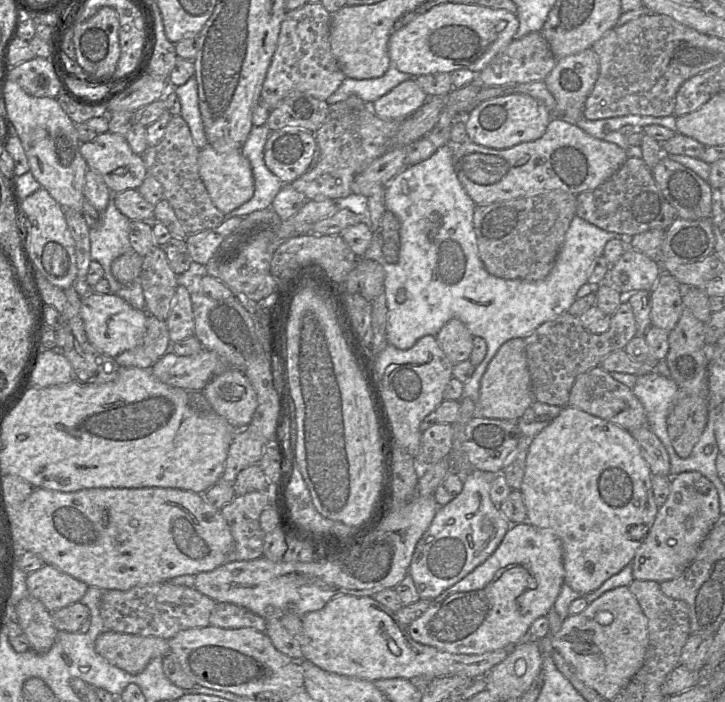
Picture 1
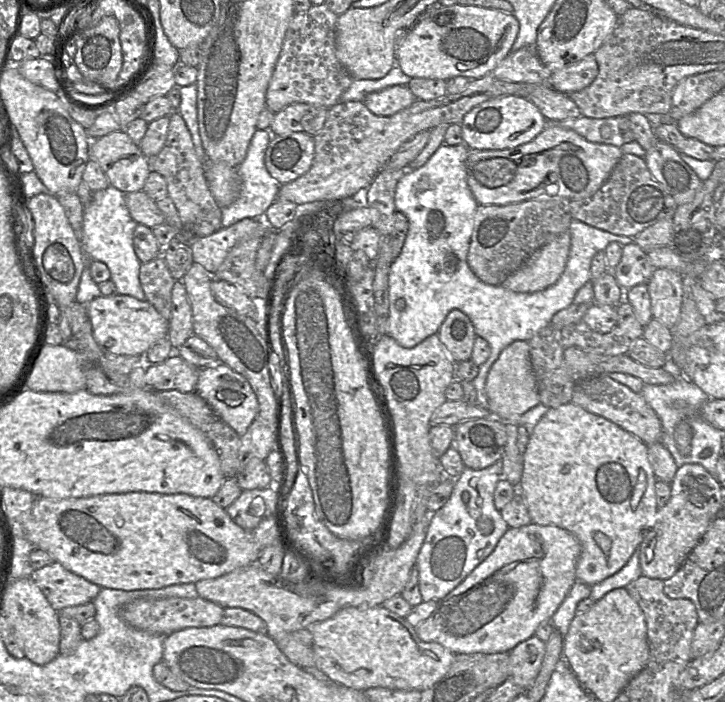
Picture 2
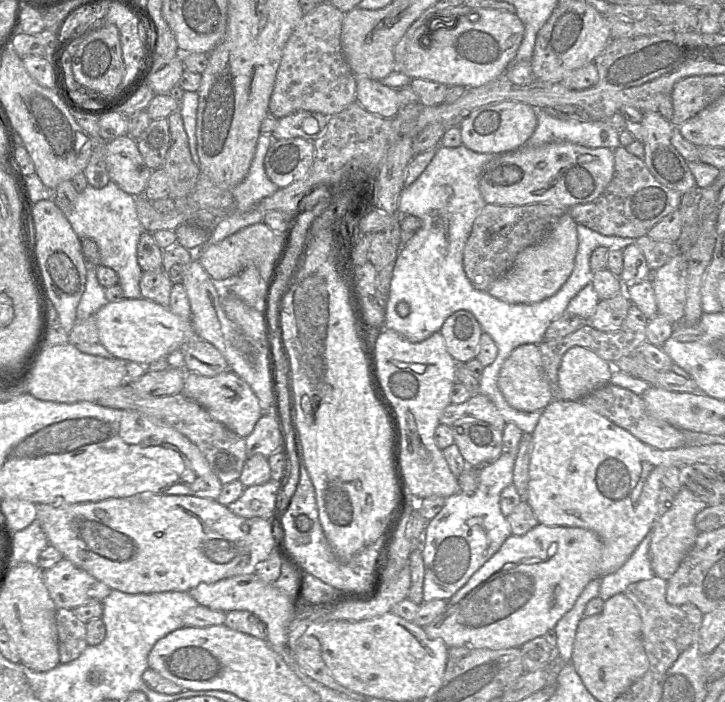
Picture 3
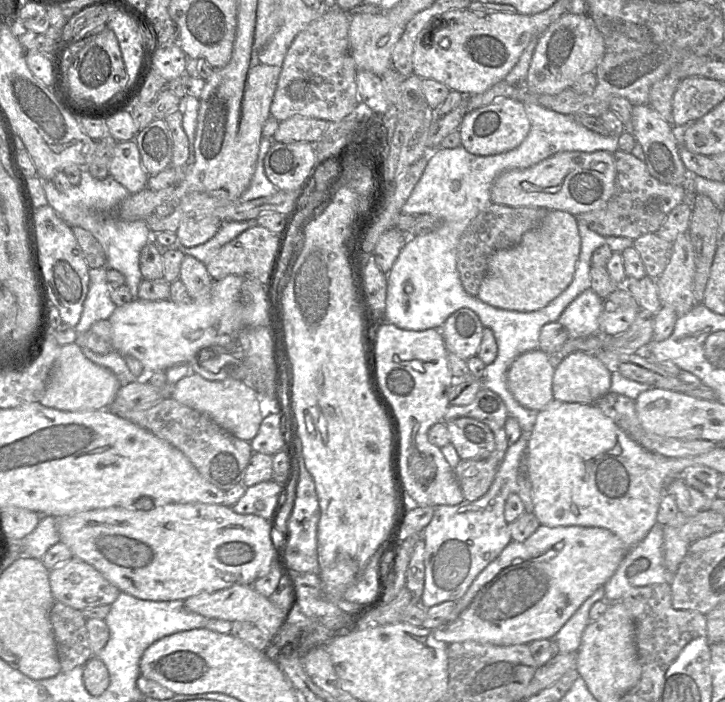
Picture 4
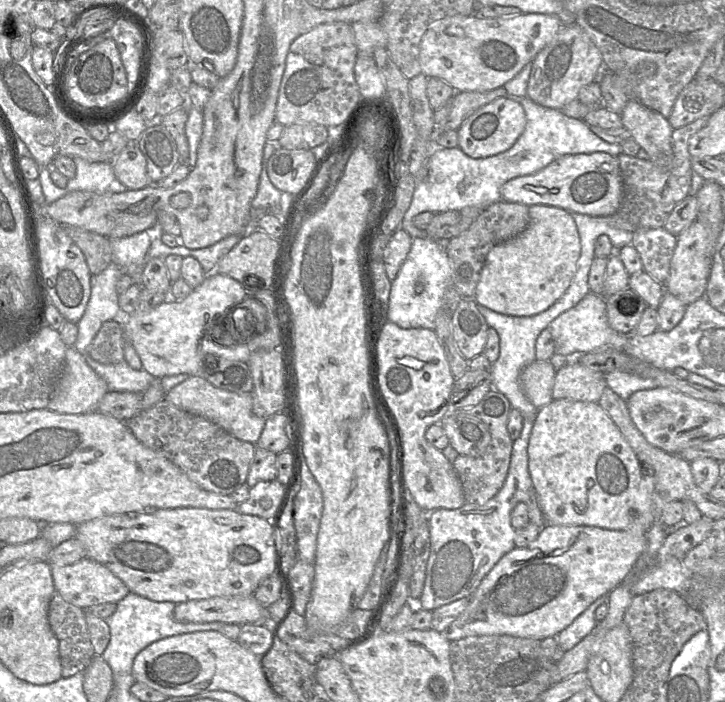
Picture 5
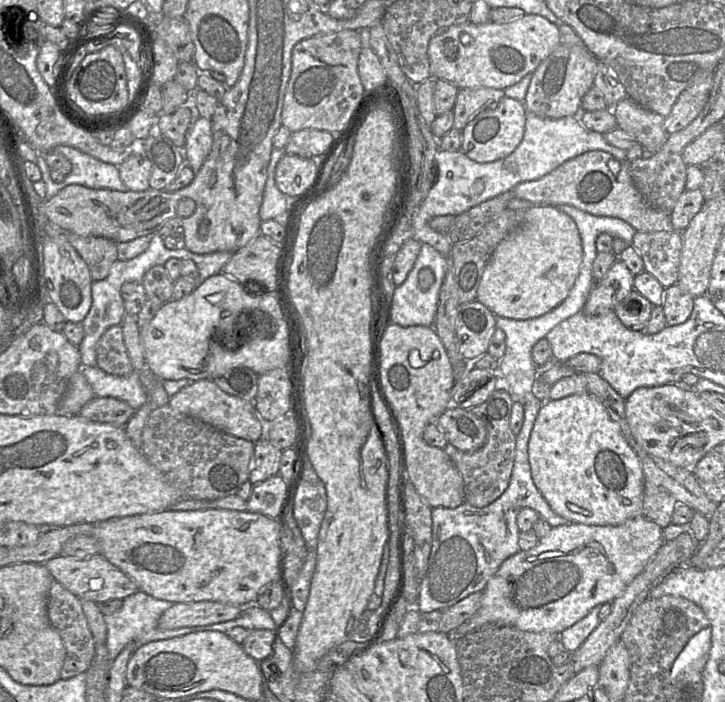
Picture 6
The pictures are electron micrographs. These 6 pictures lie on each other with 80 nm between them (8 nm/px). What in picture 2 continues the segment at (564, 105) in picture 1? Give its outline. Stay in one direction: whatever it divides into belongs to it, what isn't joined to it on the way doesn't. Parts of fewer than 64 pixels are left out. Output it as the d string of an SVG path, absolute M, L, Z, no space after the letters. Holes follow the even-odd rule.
M594 54L551 73L547 83L556 91L570 94L588 87L598 75Z

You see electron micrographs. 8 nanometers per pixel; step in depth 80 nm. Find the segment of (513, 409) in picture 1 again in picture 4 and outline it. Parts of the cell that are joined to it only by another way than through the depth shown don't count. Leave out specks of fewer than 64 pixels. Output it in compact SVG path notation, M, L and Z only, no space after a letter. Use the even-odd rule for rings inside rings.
M537 348L514 360L507 373L507 386L521 406L540 411L554 399L554 372L549 355Z

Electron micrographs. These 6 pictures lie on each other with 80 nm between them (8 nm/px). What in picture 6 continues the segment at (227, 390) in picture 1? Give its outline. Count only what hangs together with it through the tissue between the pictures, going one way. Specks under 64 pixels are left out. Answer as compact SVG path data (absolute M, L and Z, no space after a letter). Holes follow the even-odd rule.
M212 380L191 382L169 398L168 405L176 412L198 419L204 423L252 443L265 438L266 426L257 415L254 402L247 402L222 391Z

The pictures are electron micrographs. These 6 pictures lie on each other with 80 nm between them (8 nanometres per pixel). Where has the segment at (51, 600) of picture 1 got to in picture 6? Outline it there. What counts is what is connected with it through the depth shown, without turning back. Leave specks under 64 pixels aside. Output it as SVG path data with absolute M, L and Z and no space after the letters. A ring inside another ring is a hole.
M101 554L87 559L59 555L45 562L44 565L54 580L62 584L80 600L89 600L96 603L103 603L113 599L124 600L139 591L132 579Z

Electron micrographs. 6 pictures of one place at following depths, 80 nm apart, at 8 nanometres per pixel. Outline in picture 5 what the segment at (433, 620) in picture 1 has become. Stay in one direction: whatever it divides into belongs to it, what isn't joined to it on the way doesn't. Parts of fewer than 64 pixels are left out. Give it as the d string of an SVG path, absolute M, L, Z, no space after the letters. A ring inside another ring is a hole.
M548 525L527 547L506 553L483 578L464 612L442 633L449 641L470 636L510 635L543 640L556 637L596 599L622 584L646 549L646 533L593 526Z

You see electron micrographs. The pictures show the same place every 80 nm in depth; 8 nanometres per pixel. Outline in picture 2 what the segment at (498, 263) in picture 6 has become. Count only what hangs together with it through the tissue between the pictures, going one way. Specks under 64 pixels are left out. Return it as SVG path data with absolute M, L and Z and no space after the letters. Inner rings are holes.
M565 231L536 251L501 285L517 293L534 293L550 287L565 269L570 244L570 233Z

